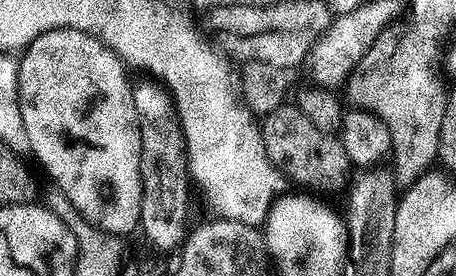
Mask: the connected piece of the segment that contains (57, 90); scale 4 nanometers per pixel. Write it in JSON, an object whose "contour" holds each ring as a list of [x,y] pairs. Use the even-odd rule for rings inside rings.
{"contour":[[[54,29],[45,31],[33,39],[27,48],[22,50],[17,61],[17,88],[19,90],[19,110],[23,120],[23,132],[31,144],[30,152],[35,153],[37,160],[43,164],[43,169],[55,180],[58,192],[67,198],[69,203],[78,211],[90,225],[95,225],[101,231],[124,235],[131,233],[140,226],[139,216],[141,215],[141,131],[135,116],[135,89],[127,82],[128,66],[112,49],[105,47],[105,43],[93,35],[85,35],[76,29]]]}

